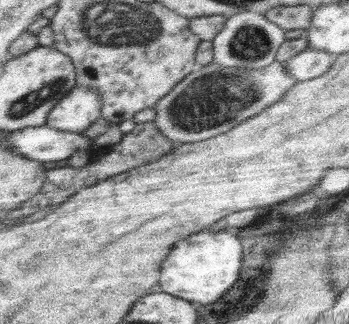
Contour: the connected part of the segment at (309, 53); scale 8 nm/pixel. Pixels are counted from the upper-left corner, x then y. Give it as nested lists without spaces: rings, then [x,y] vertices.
[[[303,50],[297,54],[293,59],[289,60],[287,70],[297,78],[297,80],[309,80],[315,76],[325,74],[331,64],[333,64],[333,56],[327,52],[319,52],[319,50]]]

